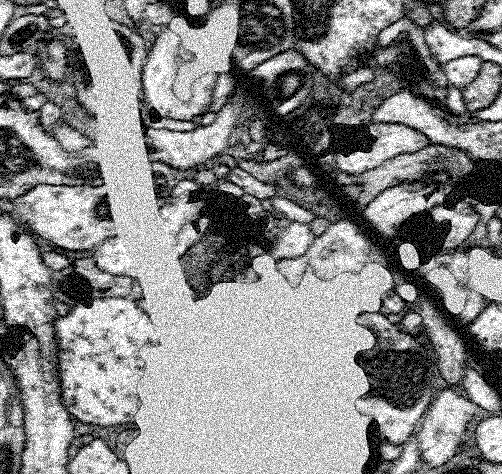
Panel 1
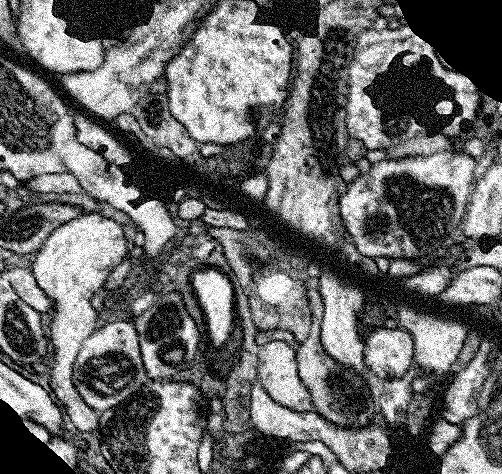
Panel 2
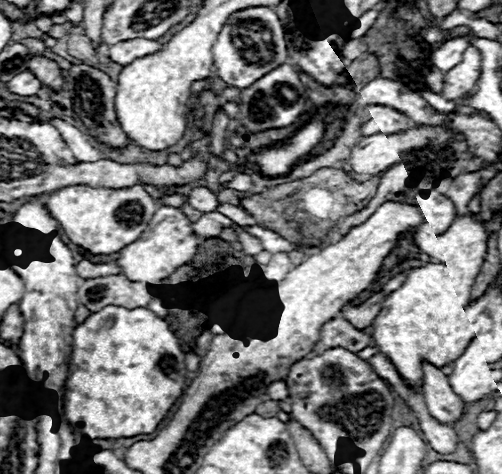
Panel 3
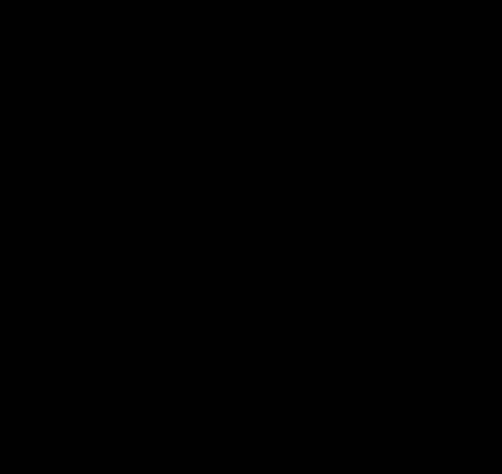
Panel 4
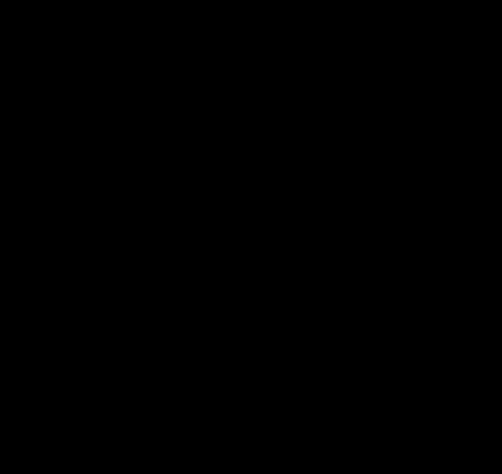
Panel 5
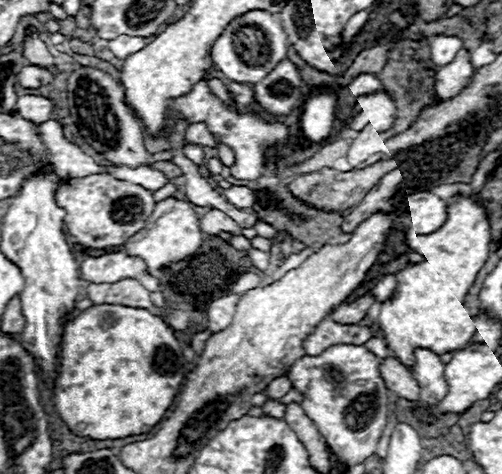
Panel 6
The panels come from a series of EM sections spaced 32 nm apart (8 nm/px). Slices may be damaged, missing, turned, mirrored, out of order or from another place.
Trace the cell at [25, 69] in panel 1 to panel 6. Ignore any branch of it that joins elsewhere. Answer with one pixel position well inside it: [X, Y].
[32, 77]

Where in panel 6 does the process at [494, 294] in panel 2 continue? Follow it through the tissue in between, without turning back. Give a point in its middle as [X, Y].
[429, 370]

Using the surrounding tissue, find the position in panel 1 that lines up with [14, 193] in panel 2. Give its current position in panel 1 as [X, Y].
[51, 94]

